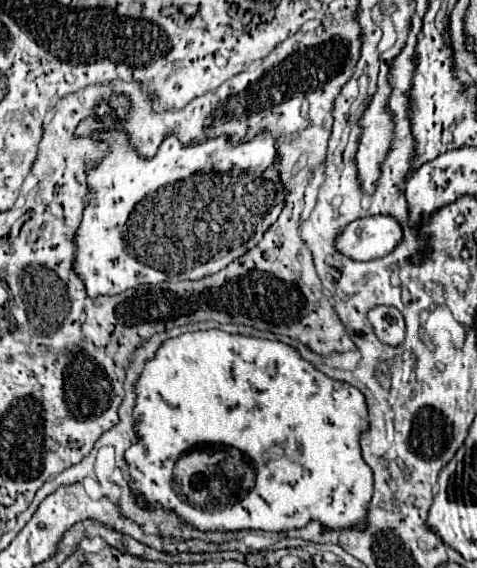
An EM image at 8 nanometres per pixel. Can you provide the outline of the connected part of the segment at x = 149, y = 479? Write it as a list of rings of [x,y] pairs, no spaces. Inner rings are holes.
[[[222,330],[192,332],[192,334],[182,334],[178,338],[166,340],[166,344],[156,352],[154,360],[146,362],[146,368],[144,368],[144,372],[142,372],[138,384],[136,384],[134,418],[138,422],[136,428],[138,428],[138,434],[140,434],[140,442],[132,444],[124,454],[124,458],[128,462],[132,490],[138,492],[148,502],[158,502],[164,508],[174,508],[178,512],[178,516],[184,518],[194,528],[200,528],[200,530],[260,528],[260,530],[270,530],[270,532],[284,532],[284,530],[292,530],[292,528],[302,528],[310,520],[318,520],[326,528],[350,528],[350,526],[362,524],[364,518],[366,518],[366,502],[370,502],[370,498],[372,498],[372,470],[362,460],[360,446],[358,446],[358,434],[368,428],[364,396],[354,386],[350,386],[346,382],[332,380],[332,378],[324,376],[322,372],[314,370],[312,364],[302,360],[290,346],[286,346],[282,342],[270,342],[270,340],[260,340],[260,338],[226,334]],[[194,444],[224,444],[224,446],[232,446],[232,448],[238,448],[240,452],[248,454],[254,460],[254,464],[256,464],[256,480],[254,480],[254,486],[248,490],[248,494],[242,500],[238,500],[236,504],[232,504],[232,506],[228,506],[224,510],[216,510],[216,512],[206,512],[202,508],[194,508],[194,506],[182,502],[182,498],[172,488],[172,470],[174,470],[176,460],[182,454],[186,454],[190,448],[194,448]]]

